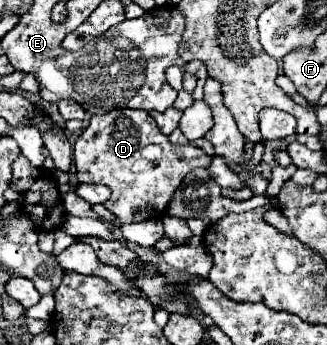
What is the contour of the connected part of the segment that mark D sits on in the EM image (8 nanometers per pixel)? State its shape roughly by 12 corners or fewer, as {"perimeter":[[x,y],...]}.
{"perimeter":[[148,111],[94,115],[76,179],[112,191],[114,227],[162,215],[212,157]]}

